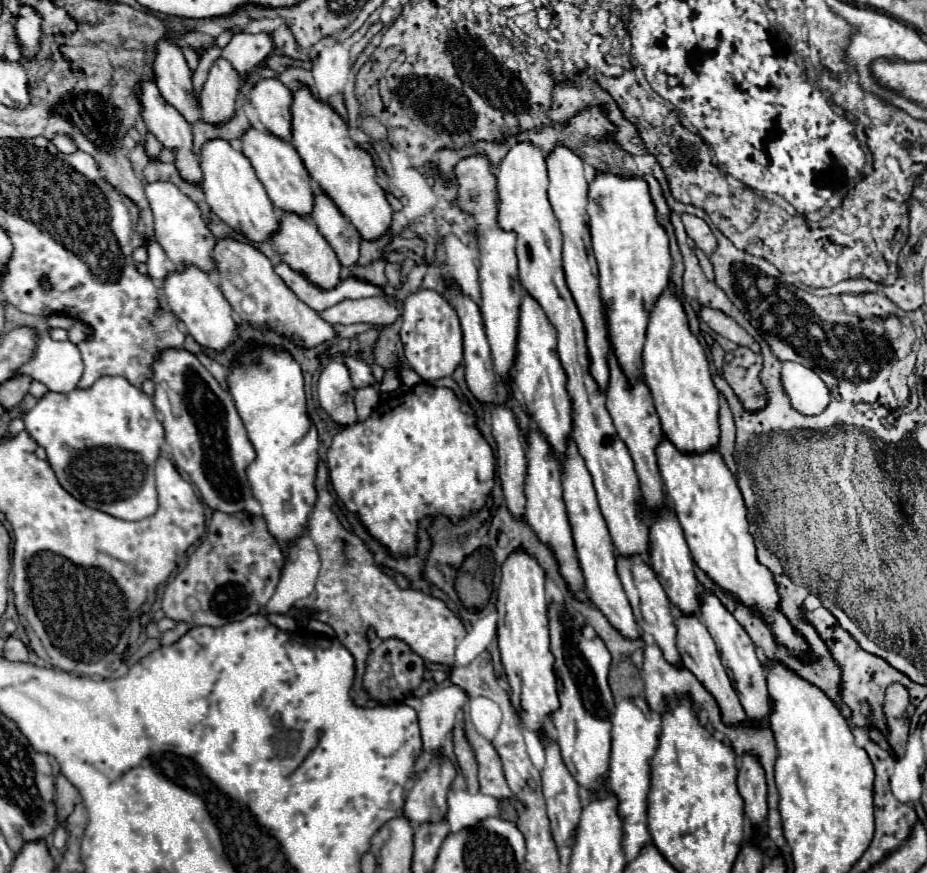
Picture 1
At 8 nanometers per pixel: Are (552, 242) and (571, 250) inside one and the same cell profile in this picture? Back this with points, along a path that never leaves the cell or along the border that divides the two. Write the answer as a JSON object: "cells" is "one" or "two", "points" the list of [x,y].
{"cells":"two","points":[[549,188],[547,191],[548,200],[550,201],[553,213],[558,219],[561,235],[563,236],[561,259],[565,281],[574,297],[576,305]]}

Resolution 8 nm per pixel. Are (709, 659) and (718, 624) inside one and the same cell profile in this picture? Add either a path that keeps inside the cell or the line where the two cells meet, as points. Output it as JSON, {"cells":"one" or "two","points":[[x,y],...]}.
{"cells":"two","points":[[699,615],[710,636],[715,640],[718,652],[720,653],[721,663],[724,665],[729,679],[732,681],[732,686],[736,690],[741,704]]}

